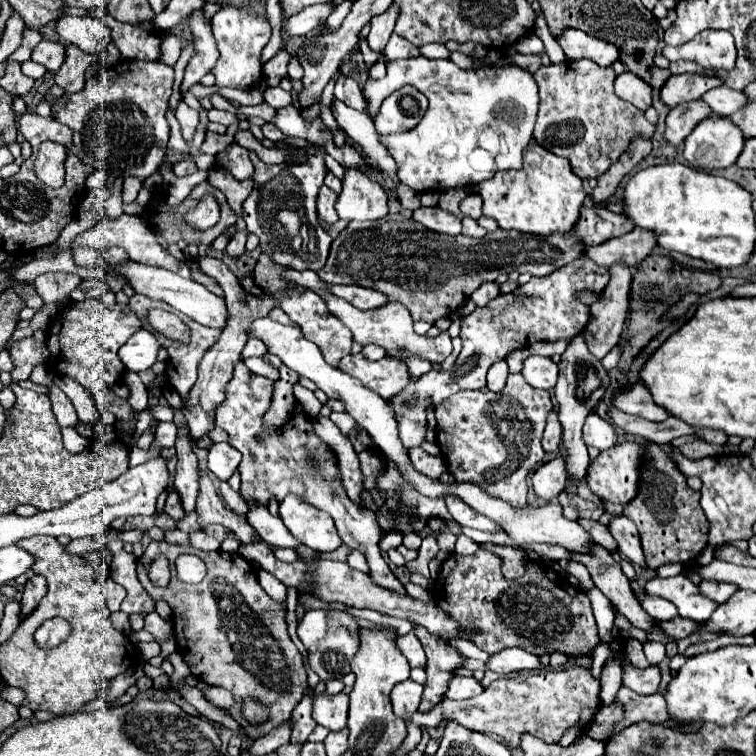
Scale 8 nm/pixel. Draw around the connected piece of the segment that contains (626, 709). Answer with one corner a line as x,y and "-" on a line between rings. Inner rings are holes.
621,687
615,695
615,703
623,705
623,719
615,723
613,731
609,733
609,737
603,739
603,743
607,745
617,733
621,733
625,727
639,723
639,721
649,721
655,725
665,725
669,721
669,711
667,711
667,703
665,697
661,693
655,695
637,695
627,687

